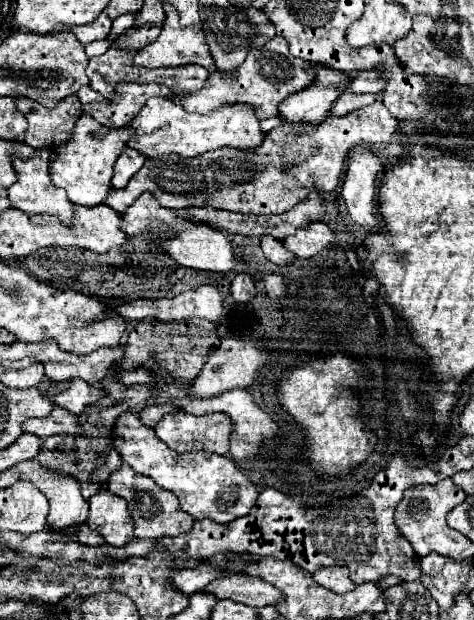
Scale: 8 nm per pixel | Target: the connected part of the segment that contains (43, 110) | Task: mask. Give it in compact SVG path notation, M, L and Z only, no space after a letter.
M77 96L63 98L55 108L42 107L27 98L17 98L17 110L27 118L25 144L33 148L55 148L55 144L63 144L71 128L75 127L77 118L81 116Z

